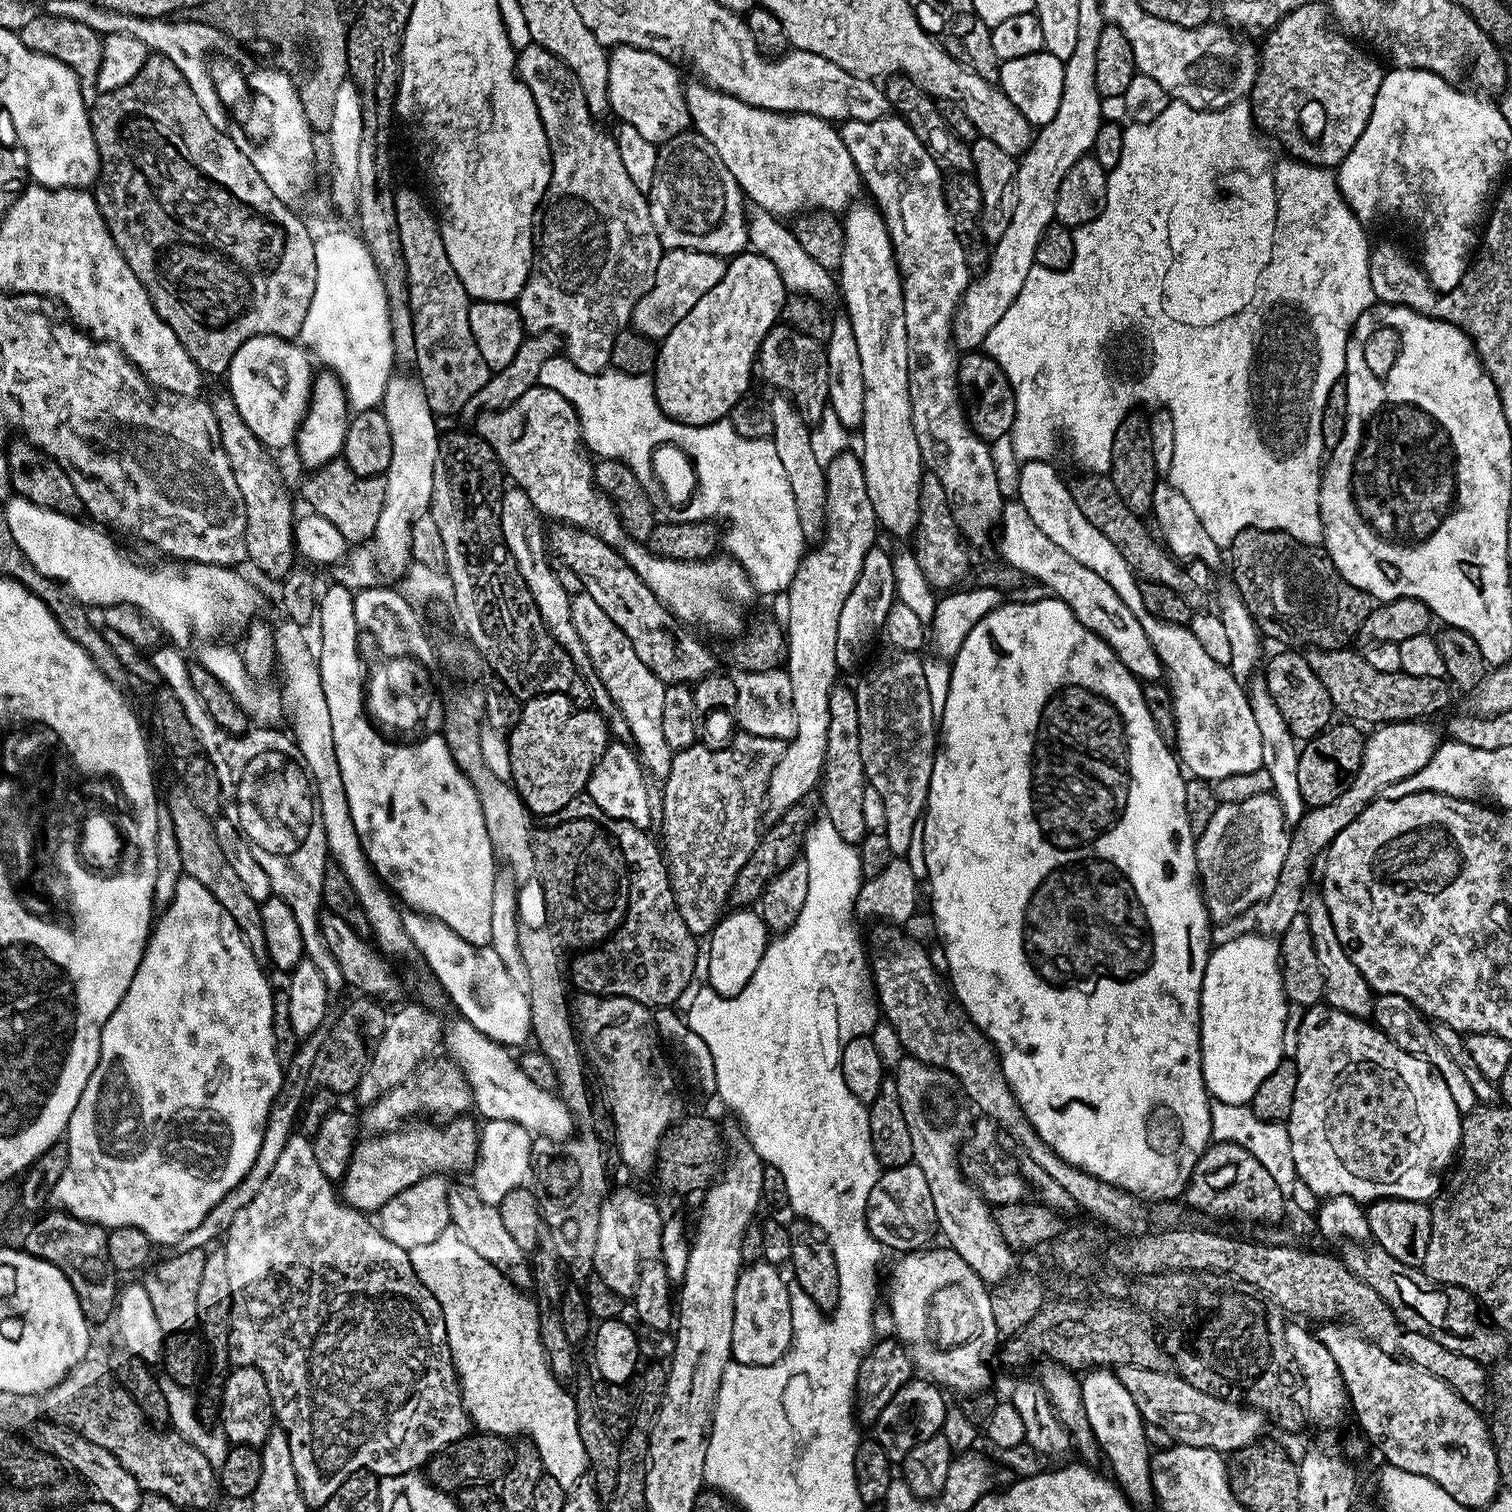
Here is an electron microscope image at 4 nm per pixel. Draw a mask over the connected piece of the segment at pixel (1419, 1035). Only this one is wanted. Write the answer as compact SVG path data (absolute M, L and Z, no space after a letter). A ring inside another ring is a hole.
M1398 994L1377 995L1372 1002L1371 1019L1375 1027L1391 1038L1402 1050L1406 1050L1412 1056L1419 1056L1440 1075L1442 1082L1446 1082L1446 1090L1450 1090L1450 1098L1454 1098L1454 1106L1458 1106L1462 1114L1472 1112L1478 1107L1474 1089L1466 1079L1466 1074L1462 1074L1462 1066L1458 1066L1458 1062L1454 1062L1454 1058L1438 1042L1438 1038L1434 1038L1432 1024L1424 1013L1419 1012L1406 998Z

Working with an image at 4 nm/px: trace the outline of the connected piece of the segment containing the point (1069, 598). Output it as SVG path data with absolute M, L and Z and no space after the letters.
M1018 502L1005 503L999 532L1003 563L1009 564L1021 577L1028 579L1029 576L1030 579L1037 580L1042 587L1052 591L1049 593L1055 599L1066 602L1074 618L1078 618L1078 622L1082 622L1086 630L1098 634L1098 638L1102 638L1102 642L1106 642L1106 646L1110 646L1110 650L1118 654L1122 666L1126 666L1132 676L1141 682L1156 682L1164 676L1162 662L1158 654L1154 654L1154 646L1150 646L1150 638L1146 638L1142 622L1134 618L1134 610L1130 610L1130 606L1126 606L1126 602L1118 598L1118 593L1110 587L1106 578L1094 574L1094 570L1082 566L1078 558L1066 554L1062 546L1057 546L1051 538L1046 538L1046 534L1038 530L1038 522L1034 522L1034 518L1026 514L1026 506Z

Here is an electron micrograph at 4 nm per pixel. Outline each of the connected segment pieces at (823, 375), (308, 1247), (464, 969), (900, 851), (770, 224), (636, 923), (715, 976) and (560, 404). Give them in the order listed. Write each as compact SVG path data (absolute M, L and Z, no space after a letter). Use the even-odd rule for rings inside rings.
M778 322L762 340L758 357L758 372L764 375L768 384L773 384L779 393L787 396L792 405L800 412L800 417L809 426L820 422L825 411L830 408L828 402L828 353L825 345L819 340L810 338L810 334L802 334L802 330L794 330L789 324Z
M293 1134L286 1142L286 1147L282 1149L274 1170L270 1170L270 1178L262 1182L262 1190L258 1190L258 1194L254 1194L254 1199L235 1215L234 1222L230 1222L222 1240L226 1267L230 1273L232 1318L238 1318L238 1314L246 1310L246 1306L242 1304L254 1304L256 1298L268 1304L268 1308L260 1308L264 1312L262 1314L264 1322L260 1322L260 1334L264 1336L260 1336L260 1340L266 1342L260 1344L260 1350L274 1350L274 1352L266 1352L264 1362L256 1369L266 1380L266 1390L270 1394L275 1423L283 1428L286 1434L290 1444L290 1459L294 1461L294 1474L298 1474L298 1486L302 1498L312 1510L319 1510L326 1502L326 1498L330 1498L330 1494L334 1494L334 1490L338 1490L338 1486L342 1486L342 1482L346 1482L346 1478L350 1478L350 1474L358 1470L365 1468L367 1472L375 1472L381 1478L404 1476L410 1470L410 1466L416 1466L412 1464L427 1465L428 1459L435 1452L456 1440L463 1440L470 1432L468 1412L464 1408L464 1399L460 1397L460 1382L450 1354L442 1310L434 1294L430 1294L430 1290L426 1290L426 1286L416 1277L416 1271L408 1257L409 1249L394 1246L394 1242L390 1242L390 1238L382 1235L379 1227L368 1220L371 1219L365 1213L358 1212L344 1203L333 1181L329 1180L326 1174L322 1174L322 1166L318 1166L318 1158L314 1158L311 1139L301 1134ZM272 1308L274 1308L274 1346L272 1346Z
M411 910L403 913L405 932L408 934L417 955L422 956L429 970L431 977L439 987L439 991L452 999L452 1004L457 1008L459 1019L470 1022L474 1030L486 1034L494 1042L505 1046L512 1044L527 1045L527 1040L532 1036L532 1011L528 994L518 990L517 984L510 978L509 970L503 965L502 960L491 946L481 946L466 942L466 938L458 938L450 926L446 926L441 920L434 920L431 916L424 916L420 912Z
M891 646L885 649L876 661L873 659L859 673L860 681L854 684L858 702L858 738L867 787L878 790L882 803L886 805L884 833L890 841L890 850L893 857L907 857L914 826L922 823L924 809L928 806L930 774L934 770L938 751L938 716L930 706L930 689L926 686L923 659L915 652L898 650Z
M753 211L748 218L748 248L766 258L768 268L778 270L778 278L782 278L784 287L789 293L809 296L821 302L837 299L837 277L826 266L814 262L814 258L806 254L806 250L802 250L802 242L798 242L795 231L786 225L788 224L783 219L774 217L768 212Z
M617 821L614 828L622 832L618 836L619 845L624 852L630 869L631 888L629 890L628 909L624 920L615 934L598 945L583 949L571 961L570 984L577 993L586 996L621 996L630 998L650 1010L675 1005L676 999L688 988L692 975L696 972L696 959L701 959L702 948L698 937L682 922L682 914L676 905L676 895L672 889L672 877L666 863L665 853L651 840L645 829L634 826L634 822Z
M740 908L736 912L722 916L719 923L712 927L706 943L706 960L708 956L707 987L715 990L719 996L737 996L746 990L746 982L754 978L754 970L762 962L762 954L768 949L770 933L764 917L755 909Z
M539 386L531 388L504 408L481 412L474 424L475 435L492 447L503 475L507 479L509 476L512 479L509 481L526 493L541 517L548 519L549 516L552 522L586 528L602 538L602 542L619 550L622 558L634 566L642 582L650 586L681 625L697 624L714 634L732 637L745 631L744 618L758 599L748 571L728 554L717 554L709 560L678 562L655 556L651 548L633 540L620 521L616 507L596 487L592 476L593 461L589 453L582 450L580 419L574 406L570 406L562 394Z

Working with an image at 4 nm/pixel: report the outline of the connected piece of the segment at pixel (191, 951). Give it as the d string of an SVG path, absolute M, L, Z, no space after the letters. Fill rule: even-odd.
M181 876L177 890L167 908L159 913L154 927L148 937L148 945L144 948L144 957L130 982L130 990L118 1002L114 1014L102 1026L100 1053L94 1066L94 1074L90 1074L90 1082L86 1082L86 1090L82 1090L82 1098L78 1098L78 1106L74 1106L74 1114L68 1123L66 1143L68 1145L68 1161L66 1170L62 1170L62 1178L58 1178L58 1186L54 1186L52 1200L63 1211L89 1220L92 1224L101 1224L104 1229L118 1226L134 1226L142 1230L152 1239L153 1245L179 1245L180 1240L246 1178L250 1166L254 1166L254 1158L258 1158L258 1146L262 1146L262 1134L270 1114L272 1100L278 1094L280 1085L286 1076L278 1058L274 1058L274 1030L272 1029L272 994L273 985L268 985L264 977L265 969L254 958L248 943L242 938L240 928L234 926L234 918L222 910L218 898L189 876Z

